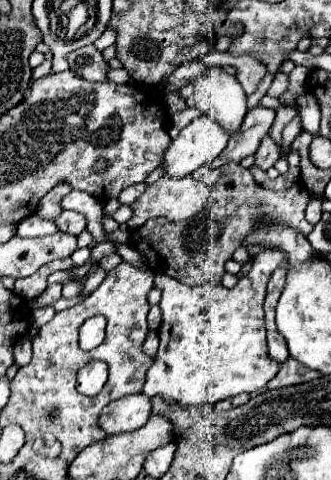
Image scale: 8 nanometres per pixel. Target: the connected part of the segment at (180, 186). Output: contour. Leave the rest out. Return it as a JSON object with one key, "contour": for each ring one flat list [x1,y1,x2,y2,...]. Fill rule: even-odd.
{"contour":[[184,176,182,180,172,180,172,178,160,178,156,180,154,184,150,184,144,194,130,204,132,208,132,218,126,222,130,230,136,230,140,228,148,218,154,218,154,216,166,216,170,218,172,222,180,222,180,220,188,220,192,216,196,216,204,206,206,206,206,200,208,200,208,186,202,184,202,182,196,182,192,176]]}

